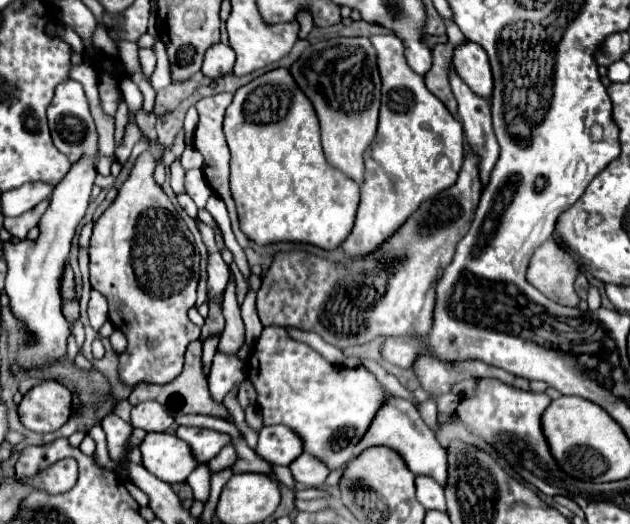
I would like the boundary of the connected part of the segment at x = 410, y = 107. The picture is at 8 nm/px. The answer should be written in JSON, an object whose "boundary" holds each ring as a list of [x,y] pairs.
{"boundary":[[[381,34],[381,36],[369,36],[369,40],[377,52],[377,66],[383,88],[381,88],[379,130],[365,154],[367,172],[365,172],[365,182],[361,186],[361,204],[357,210],[357,220],[347,240],[342,244],[345,254],[353,260],[379,250],[393,233],[405,224],[405,218],[417,212],[421,202],[453,186],[463,164],[463,126],[459,120],[453,118],[453,114],[445,108],[445,104],[427,90],[423,78],[409,68],[401,38],[397,38],[395,34]]]}

